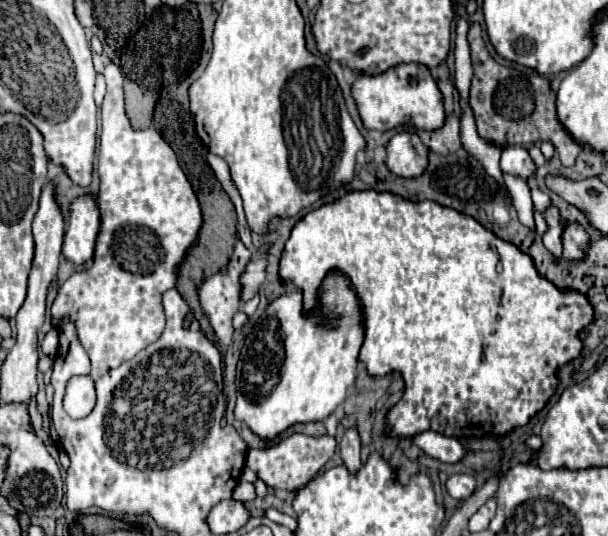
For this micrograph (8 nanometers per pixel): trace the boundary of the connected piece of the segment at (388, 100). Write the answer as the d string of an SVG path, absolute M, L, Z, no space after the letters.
M398 65L380 77L360 75L352 87L360 119L366 129L390 131L396 127L414 127L422 131L440 129L446 121L442 93L430 71L422 65Z

